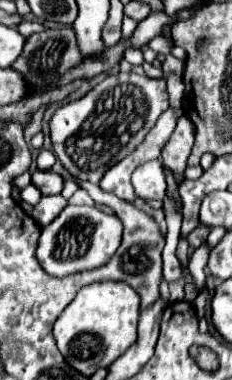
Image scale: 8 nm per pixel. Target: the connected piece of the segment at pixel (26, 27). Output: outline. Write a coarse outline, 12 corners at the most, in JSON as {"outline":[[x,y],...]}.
{"outline":[[23,20],[19,32],[27,38],[33,32],[47,30],[43,22]]}

